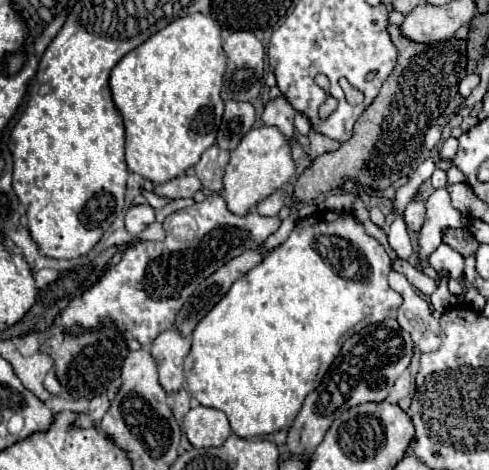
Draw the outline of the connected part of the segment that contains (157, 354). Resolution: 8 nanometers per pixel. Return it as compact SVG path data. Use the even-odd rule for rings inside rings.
M168 329L154 339L150 355L156 361L160 385L166 393L178 393L184 387L182 363L190 351L190 341L182 337L176 329Z

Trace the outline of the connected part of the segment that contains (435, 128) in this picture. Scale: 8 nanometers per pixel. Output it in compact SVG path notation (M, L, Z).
M437 124L432 125L424 136L424 145L426 148L429 150L436 148L436 146L440 143L441 134L442 128Z

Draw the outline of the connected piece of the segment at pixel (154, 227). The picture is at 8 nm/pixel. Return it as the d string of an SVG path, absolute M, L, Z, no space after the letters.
M154 221L152 225L148 225L144 229L144 241L162 241L164 239L164 229L162 229L162 223Z

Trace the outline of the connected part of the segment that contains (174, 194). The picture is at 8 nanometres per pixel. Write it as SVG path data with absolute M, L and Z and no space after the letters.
M182 175L182 177L174 177L168 183L158 185L154 191L162 197L168 199L178 199L178 197L192 197L196 191L202 189L202 183L198 177L194 175Z

